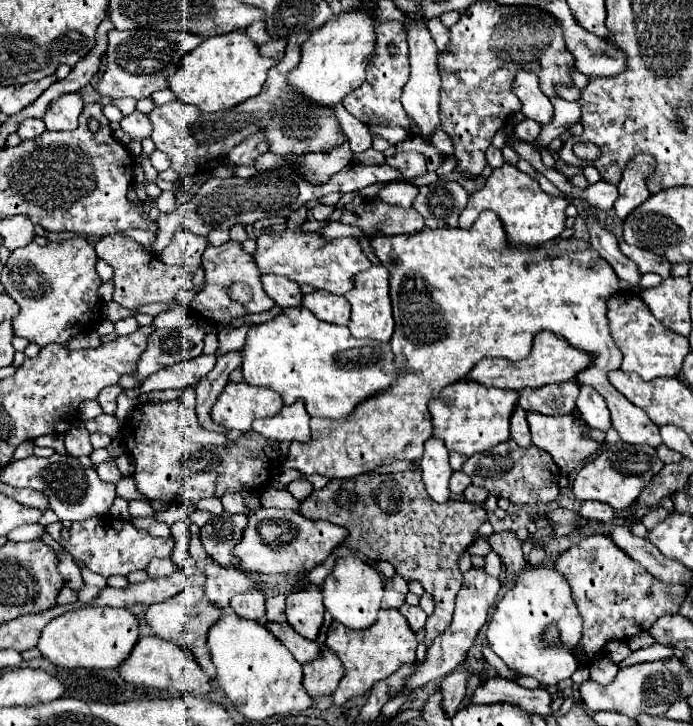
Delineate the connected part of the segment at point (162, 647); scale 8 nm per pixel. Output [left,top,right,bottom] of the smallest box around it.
[120,637,212,697]

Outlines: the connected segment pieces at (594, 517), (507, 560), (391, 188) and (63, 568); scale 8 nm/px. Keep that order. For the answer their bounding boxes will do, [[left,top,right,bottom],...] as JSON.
[[580,501,616,523],[488,531,526,575],[378,181,418,207],[58,553,84,591]]

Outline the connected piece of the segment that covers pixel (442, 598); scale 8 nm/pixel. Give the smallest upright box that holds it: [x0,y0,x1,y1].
[300,465,488,643]

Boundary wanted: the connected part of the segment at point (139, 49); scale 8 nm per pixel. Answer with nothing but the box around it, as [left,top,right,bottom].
[98,29,202,97]

